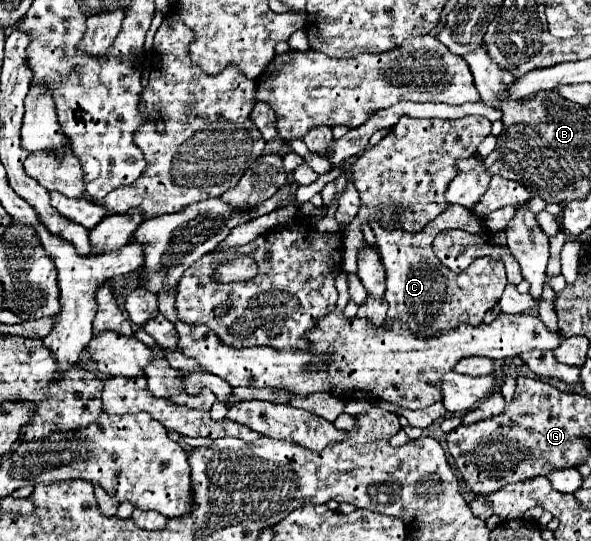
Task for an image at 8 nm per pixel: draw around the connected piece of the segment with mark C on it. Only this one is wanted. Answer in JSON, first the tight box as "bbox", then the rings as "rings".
{"bbox":[370,215,506,337],"rings":[[[394,215],[396,227],[386,229],[378,219],[370,219],[370,227],[376,235],[376,245],[386,267],[386,293],[388,317],[386,325],[392,325],[394,319],[400,319],[412,327],[412,333],[420,337],[432,337],[434,333],[444,333],[456,325],[480,325],[484,313],[492,309],[506,287],[504,265],[492,257],[478,257],[466,271],[452,273],[444,267],[432,251],[430,241],[422,241],[414,233],[400,229],[400,219]]]}

